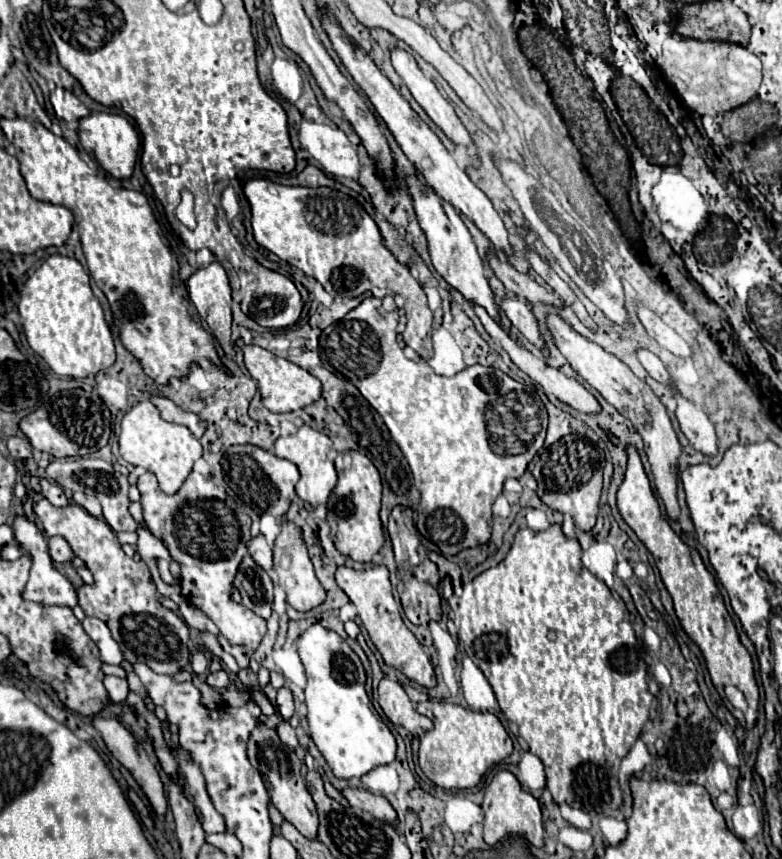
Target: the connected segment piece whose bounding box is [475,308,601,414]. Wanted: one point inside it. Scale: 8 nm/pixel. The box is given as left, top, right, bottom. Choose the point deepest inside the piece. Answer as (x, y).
(566, 390)

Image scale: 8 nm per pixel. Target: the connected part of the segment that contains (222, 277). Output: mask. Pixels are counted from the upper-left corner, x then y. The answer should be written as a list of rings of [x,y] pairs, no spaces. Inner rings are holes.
[[[219,262],[199,268],[187,282],[187,292],[203,322],[221,344],[227,358],[235,356],[231,341],[231,286]]]

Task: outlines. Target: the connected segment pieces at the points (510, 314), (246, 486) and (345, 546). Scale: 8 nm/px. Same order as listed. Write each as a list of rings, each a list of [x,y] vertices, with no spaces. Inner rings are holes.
[[[503,298],[501,310],[503,310],[505,316],[511,320],[511,324],[513,324],[531,344],[535,344],[543,354],[549,352],[549,348],[547,348],[547,344],[545,344],[545,340],[543,340],[543,334],[541,334],[541,330],[539,330],[537,318],[533,316],[531,308],[529,308],[525,302],[521,302],[521,300],[517,300],[517,298]]]
[[[243,444],[243,446],[231,446],[225,450],[221,458],[223,466],[223,476],[227,486],[257,514],[269,512],[273,516],[285,516],[289,510],[291,500],[295,498],[295,484],[299,480],[297,466],[289,460],[277,458],[271,452],[261,450],[259,446],[253,444]]]
[[[345,452],[343,466],[339,470],[339,482],[329,496],[329,516],[327,522],[331,526],[331,538],[335,548],[357,560],[357,562],[371,562],[373,554],[379,552],[383,546],[383,526],[379,520],[379,506],[381,506],[381,478],[375,464],[361,452]]]

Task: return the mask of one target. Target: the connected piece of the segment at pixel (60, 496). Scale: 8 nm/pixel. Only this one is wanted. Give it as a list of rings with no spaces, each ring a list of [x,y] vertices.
[[[47,478],[41,480],[41,494],[43,494],[51,504],[55,504],[55,506],[67,506],[67,502],[69,502],[69,500],[65,498],[65,494],[63,494],[63,488],[57,486],[55,482],[47,480]]]

